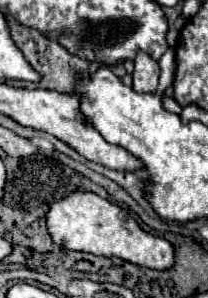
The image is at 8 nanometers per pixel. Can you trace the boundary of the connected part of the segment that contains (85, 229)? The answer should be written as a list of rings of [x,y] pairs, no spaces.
[[[76,191],[66,199],[52,203],[46,221],[54,243],[62,245],[64,249],[102,257],[120,257],[122,261],[156,271],[166,271],[174,265],[174,247],[166,239],[146,233],[132,217],[126,217],[118,205],[98,197],[96,193]]]

